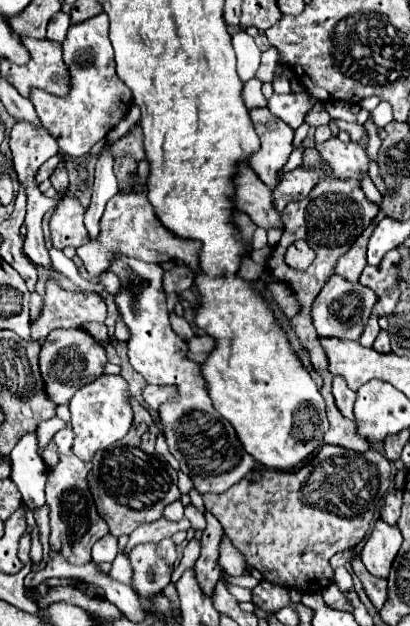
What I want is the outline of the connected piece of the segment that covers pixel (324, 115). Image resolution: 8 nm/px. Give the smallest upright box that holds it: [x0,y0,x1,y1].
[306,102,330,128]

